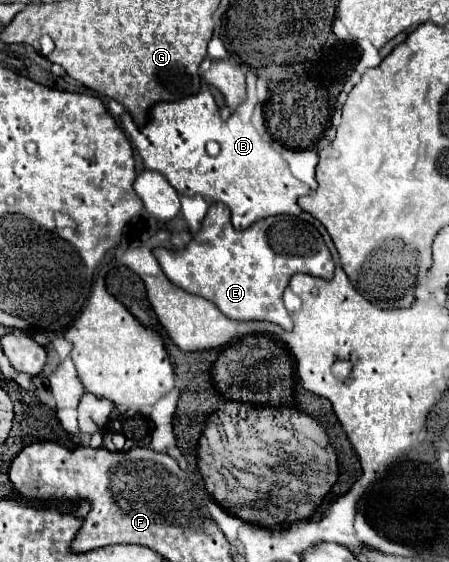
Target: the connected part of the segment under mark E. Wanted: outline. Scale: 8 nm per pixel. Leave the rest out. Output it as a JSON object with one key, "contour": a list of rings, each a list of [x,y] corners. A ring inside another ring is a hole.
{"contour":[[[221,202],[209,206],[201,228],[183,248],[153,248],[153,256],[173,284],[211,300],[227,318],[271,320],[285,330],[291,330],[291,318],[281,296],[289,278],[297,272],[333,276],[333,258],[313,224],[293,216],[269,216],[245,230],[235,230],[229,210]]]}

